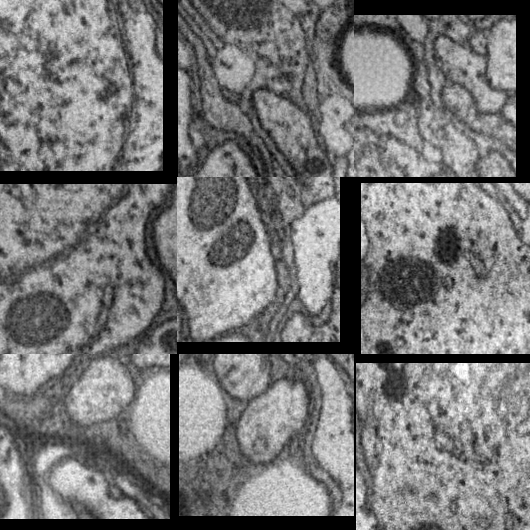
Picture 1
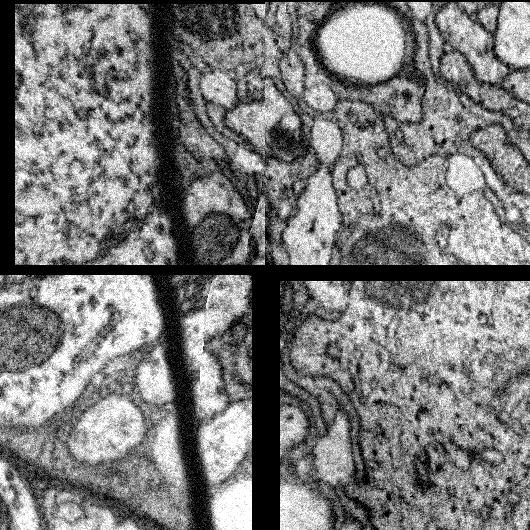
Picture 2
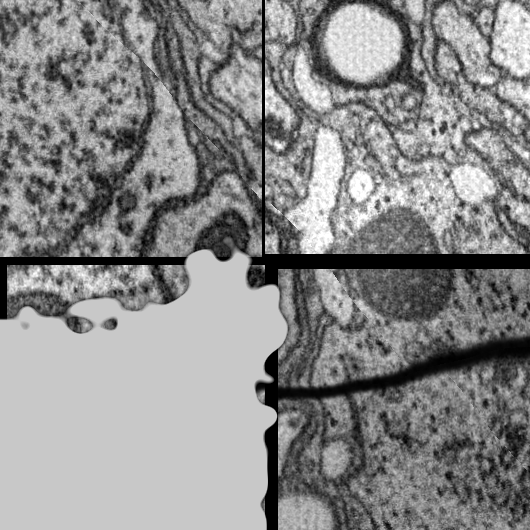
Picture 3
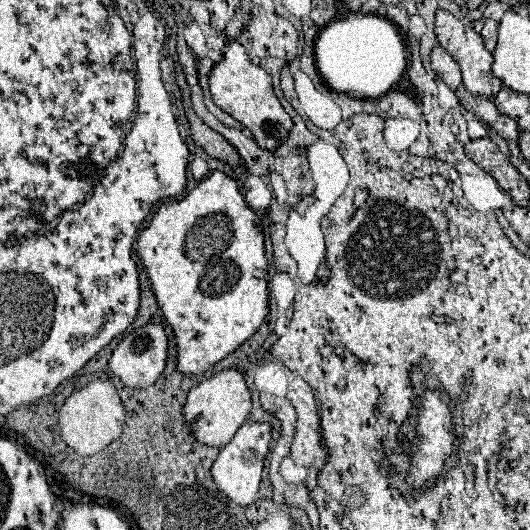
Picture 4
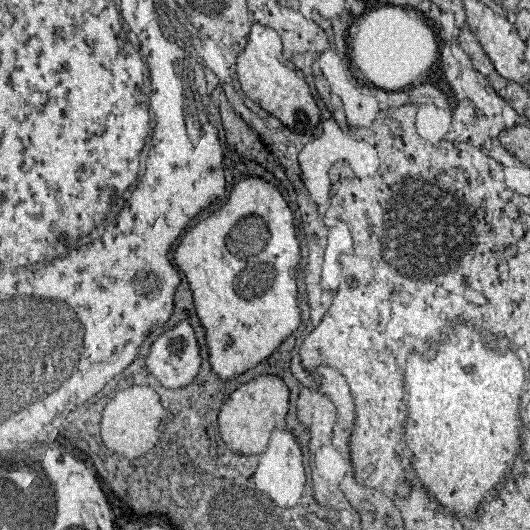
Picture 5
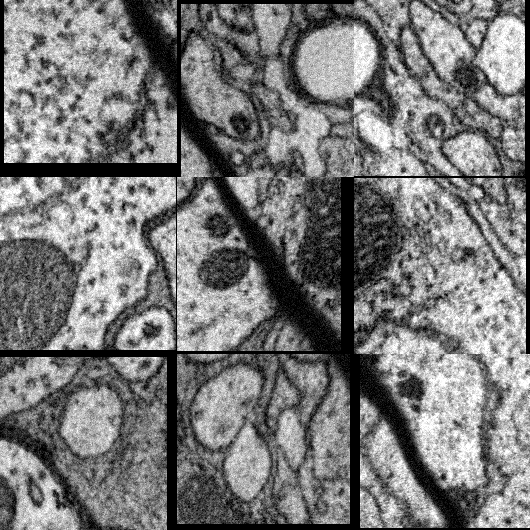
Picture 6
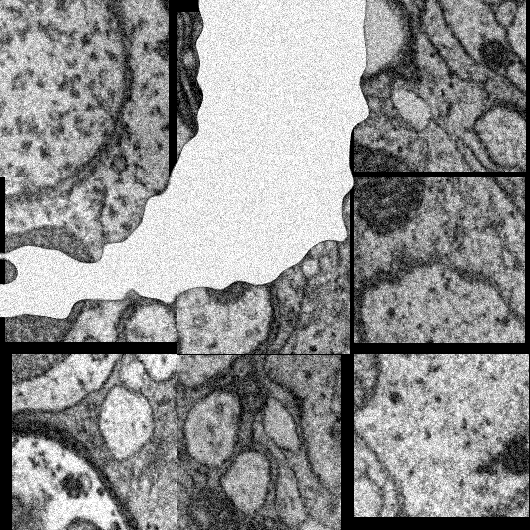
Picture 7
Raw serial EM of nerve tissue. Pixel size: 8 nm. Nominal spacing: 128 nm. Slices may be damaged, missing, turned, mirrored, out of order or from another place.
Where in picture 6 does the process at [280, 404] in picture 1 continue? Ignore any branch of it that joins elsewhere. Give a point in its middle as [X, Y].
[246, 468]

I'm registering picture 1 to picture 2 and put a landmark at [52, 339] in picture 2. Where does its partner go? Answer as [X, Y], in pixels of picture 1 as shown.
[53, 322]

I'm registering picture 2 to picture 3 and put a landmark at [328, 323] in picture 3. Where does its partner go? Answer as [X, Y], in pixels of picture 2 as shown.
[305, 299]

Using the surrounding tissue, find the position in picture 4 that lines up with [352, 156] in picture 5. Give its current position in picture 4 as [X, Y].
[312, 163]

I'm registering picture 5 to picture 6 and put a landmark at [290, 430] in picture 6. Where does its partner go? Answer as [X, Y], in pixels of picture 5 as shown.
[314, 446]

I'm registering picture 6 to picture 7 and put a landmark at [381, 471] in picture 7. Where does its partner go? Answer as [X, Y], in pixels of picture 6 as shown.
[370, 487]

